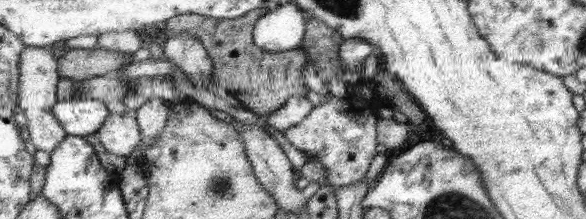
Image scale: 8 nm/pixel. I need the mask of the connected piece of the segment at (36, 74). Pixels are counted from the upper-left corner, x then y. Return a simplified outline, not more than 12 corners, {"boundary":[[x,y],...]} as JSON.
{"boundary":[[23,54],[20,106],[30,138],[53,153],[69,135],[53,113],[63,76],[54,55]]}

